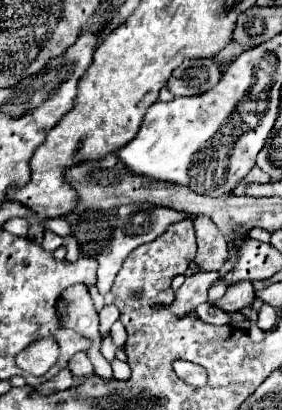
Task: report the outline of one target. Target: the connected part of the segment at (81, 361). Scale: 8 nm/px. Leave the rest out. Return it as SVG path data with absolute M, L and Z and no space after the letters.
M75 354L69 362L69 370L75 374L75 376L91 376L93 374L93 366L89 362L87 356L81 356L81 354Z

